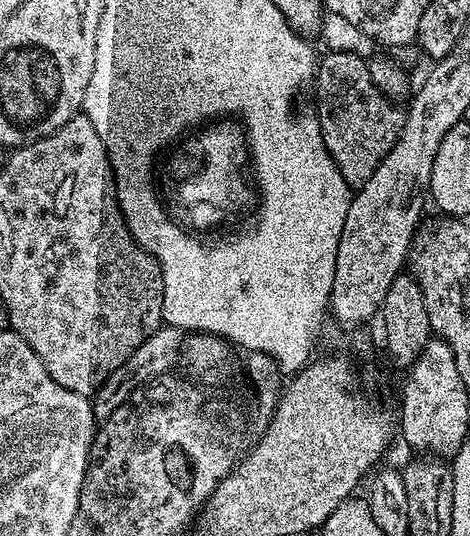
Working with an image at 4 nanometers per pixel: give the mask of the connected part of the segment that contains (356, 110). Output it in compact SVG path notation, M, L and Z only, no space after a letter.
M327 51L318 60L313 80L315 87L314 114L319 120L321 137L329 157L341 169L347 186L358 189L373 177L377 165L393 149L403 128L404 112L394 102L386 99L373 85L367 68L367 59L351 52Z

